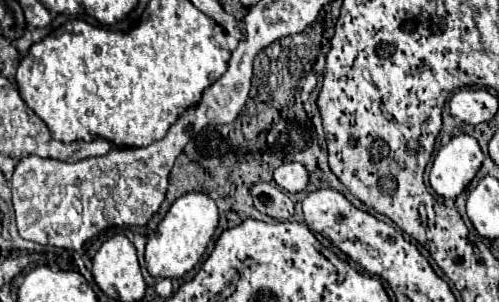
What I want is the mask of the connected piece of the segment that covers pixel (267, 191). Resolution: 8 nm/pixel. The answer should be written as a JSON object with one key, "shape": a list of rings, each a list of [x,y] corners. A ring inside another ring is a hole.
{"shape":[[[256,183],[250,189],[250,195],[254,199],[254,207],[260,213],[266,213],[274,219],[290,219],[294,215],[294,203],[282,189],[270,183]]]}

